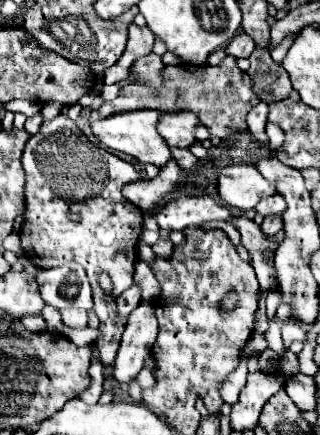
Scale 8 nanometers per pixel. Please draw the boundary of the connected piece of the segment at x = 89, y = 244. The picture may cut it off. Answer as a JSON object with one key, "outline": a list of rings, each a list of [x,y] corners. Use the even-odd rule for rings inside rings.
{"outline":[[[63,114],[41,124],[41,130],[25,144],[21,162],[27,174],[27,210],[19,232],[23,254],[37,268],[53,268],[59,262],[69,260],[79,262],[87,270],[89,282],[95,286],[93,310],[101,320],[97,342],[119,342],[125,322],[117,318],[115,298],[133,284],[137,242],[143,230],[143,212],[125,200],[123,188],[143,176],[133,168],[133,164],[123,162],[105,148],[89,142],[79,126]],[[75,166],[81,166],[79,174],[75,174]],[[73,214],[79,214],[81,220],[73,222],[69,218]],[[103,272],[109,274],[113,282],[113,294],[105,294],[103,288],[97,288]]]}

